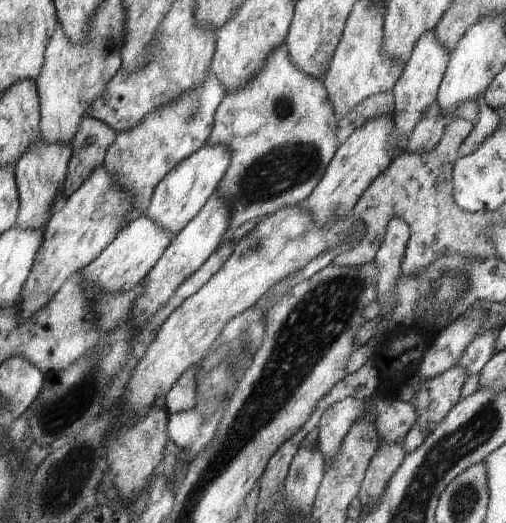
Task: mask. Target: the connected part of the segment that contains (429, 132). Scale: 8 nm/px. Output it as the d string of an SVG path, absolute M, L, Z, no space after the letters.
M434 101L414 125L412 134L408 136L405 152L408 154L430 152L440 142L444 124L446 120L444 116L440 116L440 108L436 108L436 101Z

